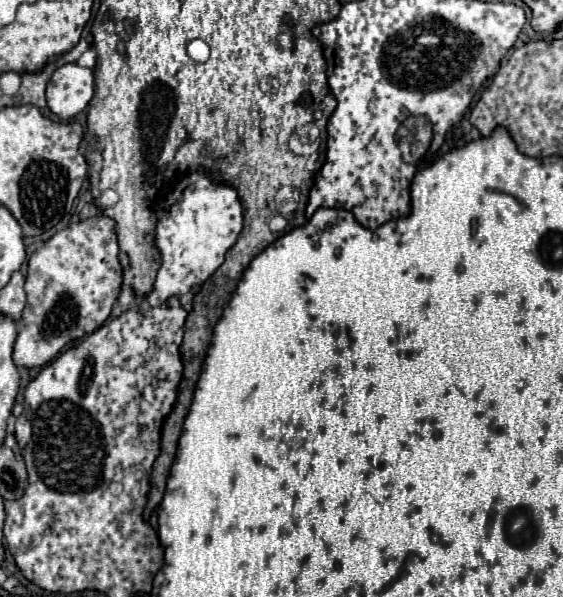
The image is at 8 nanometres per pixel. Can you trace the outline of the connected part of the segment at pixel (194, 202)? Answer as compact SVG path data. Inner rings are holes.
M192 172L176 180L170 200L158 204L156 246L162 254L162 266L156 276L150 306L158 306L168 298L180 298L194 286L206 282L224 262L226 250L236 242L242 230L242 206L234 188L212 182L202 172Z

